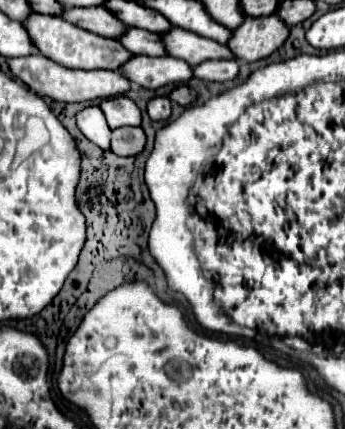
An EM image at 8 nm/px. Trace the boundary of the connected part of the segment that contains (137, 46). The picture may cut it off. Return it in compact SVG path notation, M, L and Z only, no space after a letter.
M127 28L119 40L131 54L145 54L145 56L165 56L165 48L161 46L159 34L141 28Z

